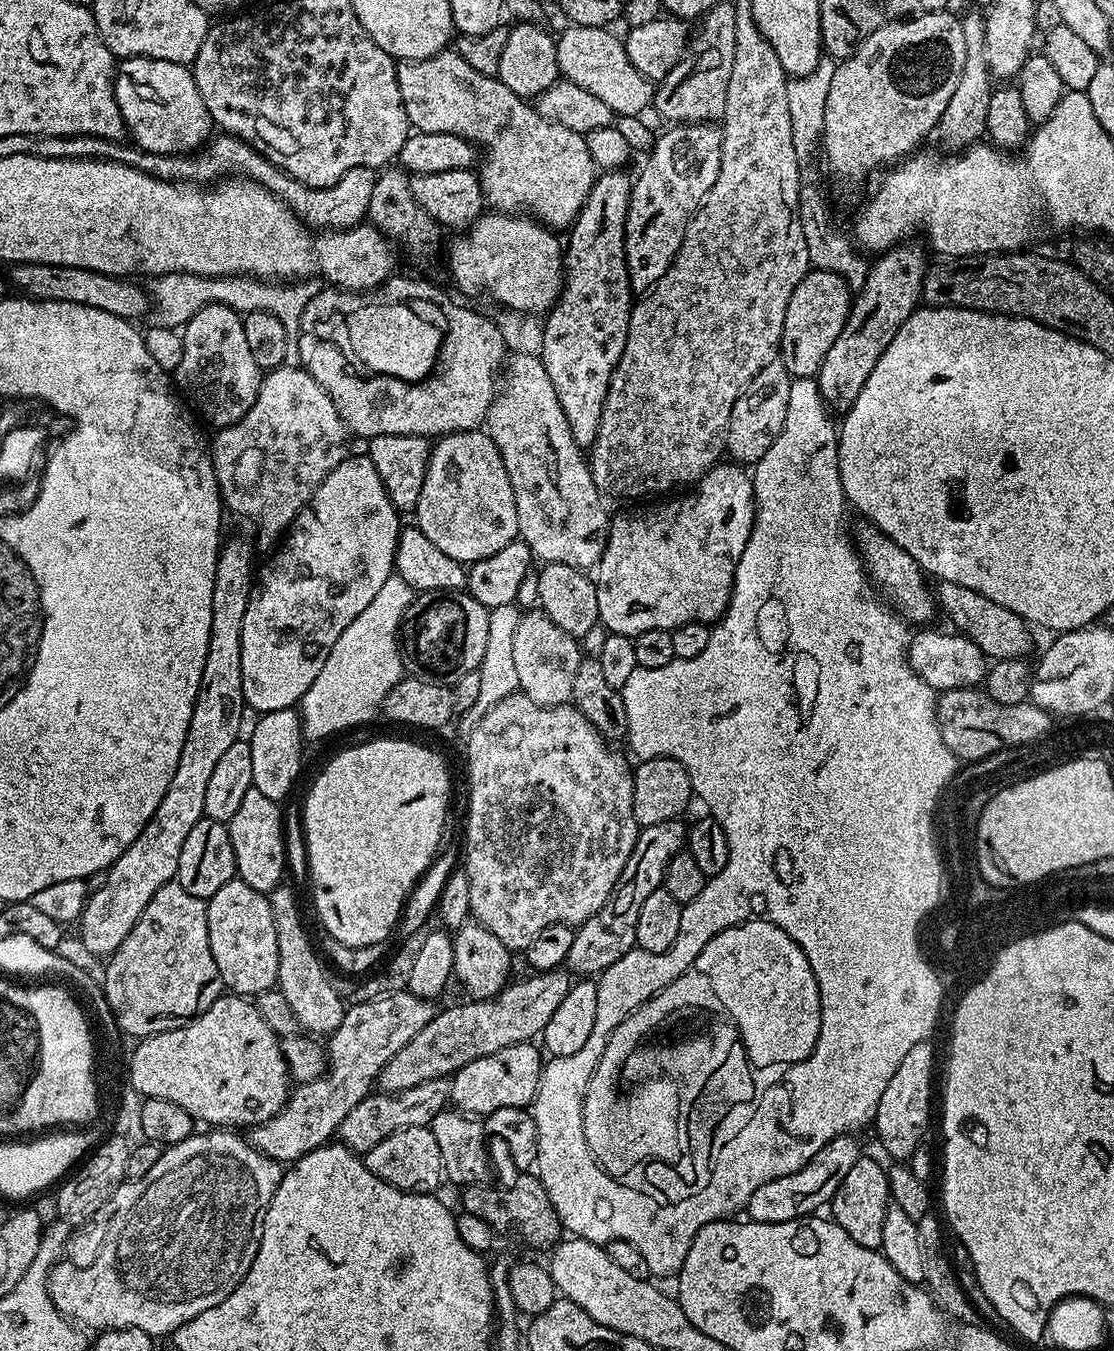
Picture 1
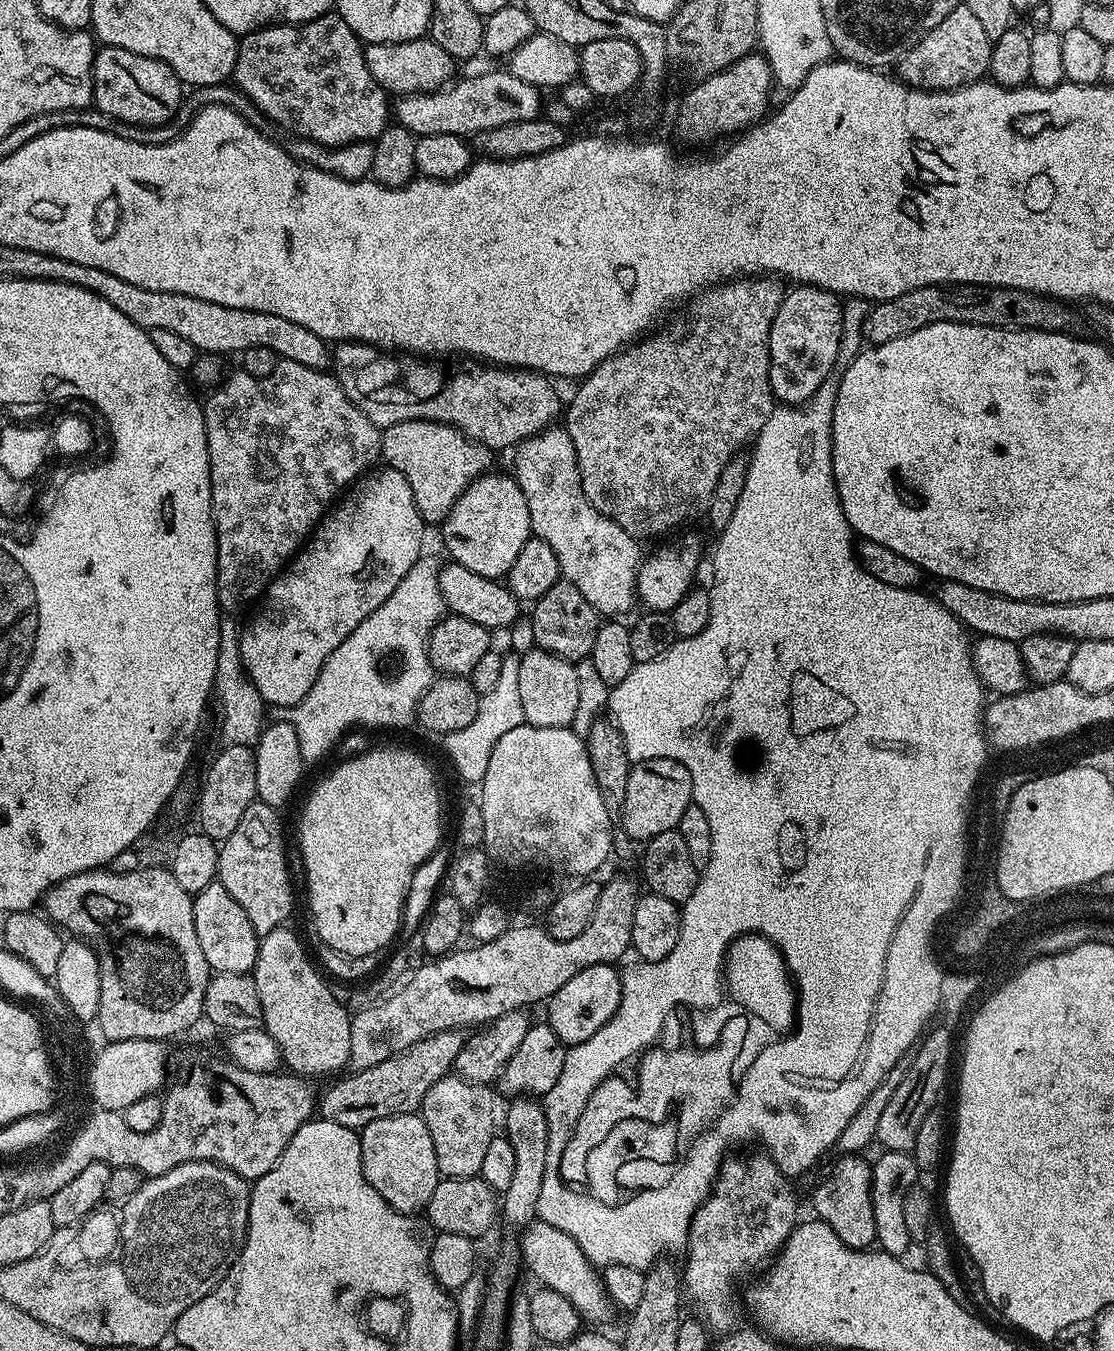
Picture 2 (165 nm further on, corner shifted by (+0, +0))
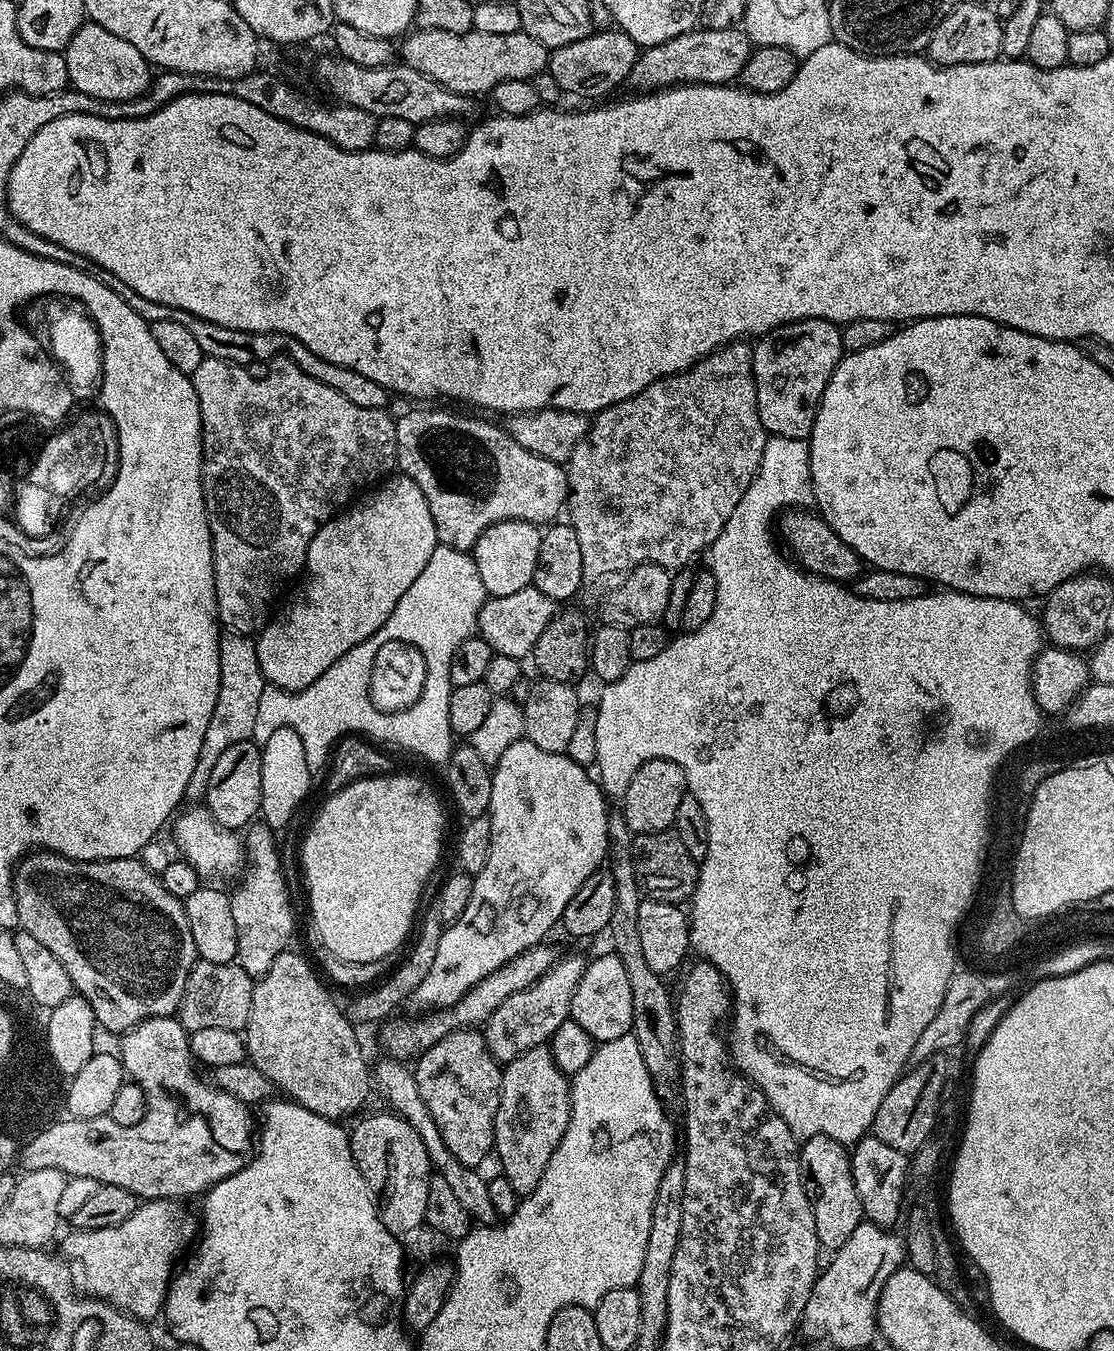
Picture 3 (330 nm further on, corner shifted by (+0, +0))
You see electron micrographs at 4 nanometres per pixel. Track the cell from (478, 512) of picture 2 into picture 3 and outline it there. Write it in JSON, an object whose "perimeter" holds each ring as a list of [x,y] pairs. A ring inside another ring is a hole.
{"perimeter":[[[499,520],[480,535],[478,542],[470,549],[470,555],[488,596],[505,596],[533,587],[541,535],[541,529],[537,525],[525,520]]]}

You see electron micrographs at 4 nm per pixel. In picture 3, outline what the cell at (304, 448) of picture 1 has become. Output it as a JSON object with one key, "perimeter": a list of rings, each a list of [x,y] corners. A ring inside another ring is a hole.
{"perimeter":[[[283,354],[275,357],[270,365],[269,377],[258,381],[250,378],[244,366],[210,356],[202,362],[202,366],[198,366],[198,370],[194,370],[194,374],[191,376],[194,394],[198,394],[200,421],[204,431],[204,470],[202,475],[204,478],[204,505],[212,535],[216,615],[219,623],[227,631],[241,634],[259,633],[260,629],[267,625],[274,612],[271,604],[272,599],[276,596],[276,591],[291,576],[299,577],[303,573],[308,547],[314,534],[318,534],[320,527],[345,506],[351,505],[369,486],[383,481],[397,467],[396,421],[391,411],[382,408],[354,406],[354,402],[350,402],[350,398],[342,398],[342,394],[338,394],[338,390],[330,390],[330,386],[318,382],[318,378],[310,378],[310,374],[298,370],[298,366],[294,366],[294,362],[290,362]]]}

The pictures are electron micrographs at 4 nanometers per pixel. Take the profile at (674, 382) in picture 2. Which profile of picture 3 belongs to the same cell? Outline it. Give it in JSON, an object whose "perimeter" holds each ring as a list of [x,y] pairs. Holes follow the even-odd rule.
{"perimeter":[[[733,342],[717,348],[709,356],[699,360],[687,372],[679,372],[676,376],[667,376],[665,380],[655,380],[646,390],[642,390],[634,398],[626,402],[618,402],[609,408],[595,413],[591,417],[588,433],[574,446],[574,454],[570,454],[566,465],[568,474],[568,502],[566,516],[572,528],[578,534],[578,546],[582,546],[582,588],[586,593],[596,596],[603,588],[612,590],[621,583],[623,577],[632,572],[639,564],[657,564],[669,570],[687,568],[692,559],[700,551],[711,549],[718,534],[722,534],[722,526],[730,514],[734,514],[734,506],[746,494],[750,482],[756,477],[762,462],[762,450],[768,441],[768,433],[764,431],[758,418],[758,398],[754,386],[754,370],[752,369],[753,345],[748,342]]]}

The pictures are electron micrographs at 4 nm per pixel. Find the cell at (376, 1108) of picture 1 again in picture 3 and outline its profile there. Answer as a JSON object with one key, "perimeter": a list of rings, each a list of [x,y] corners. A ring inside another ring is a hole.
{"perimeter":[[[561,955],[556,965],[538,982],[534,982],[526,990],[518,990],[518,994],[510,994],[498,1010],[483,1025],[484,1042],[488,1052],[501,1065],[506,1065],[514,1058],[526,1054],[526,1050],[547,1045],[551,1041],[554,1030],[562,1026],[572,1015],[572,999],[574,990],[578,990],[578,982],[584,973],[585,957]]]}

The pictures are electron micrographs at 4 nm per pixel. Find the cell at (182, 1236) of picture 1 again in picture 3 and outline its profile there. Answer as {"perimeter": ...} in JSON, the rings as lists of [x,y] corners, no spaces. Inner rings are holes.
{"perimeter":[[[146,1200],[134,1210],[134,1214],[130,1214],[130,1218],[126,1218],[126,1222],[118,1222],[118,1226],[106,1226],[102,1230],[69,1231],[69,1236],[64,1240],[63,1255],[74,1269],[75,1279],[82,1288],[84,1283],[83,1291],[89,1297],[102,1300],[138,1320],[152,1322],[155,1316],[159,1317],[177,1267],[176,1259],[187,1250],[188,1243],[192,1239],[193,1243],[198,1236],[197,1217],[195,1220],[182,1205],[174,1200]]]}

